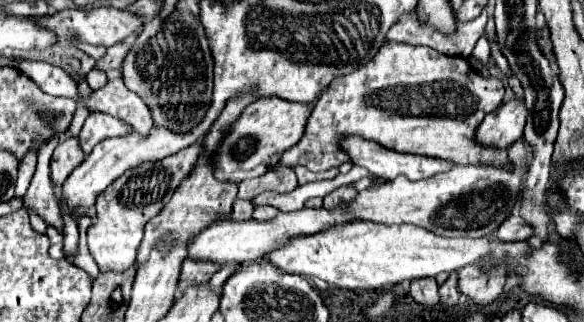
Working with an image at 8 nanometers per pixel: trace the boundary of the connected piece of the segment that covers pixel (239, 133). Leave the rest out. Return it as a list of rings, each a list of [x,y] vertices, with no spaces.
[[[277,97],[249,103],[241,113],[241,117],[231,125],[227,137],[221,139],[223,143],[221,147],[217,147],[217,153],[211,155],[215,177],[219,181],[241,183],[245,179],[255,179],[265,175],[269,169],[277,165],[281,153],[285,153],[303,137],[309,113],[311,113],[309,105],[291,103]]]

